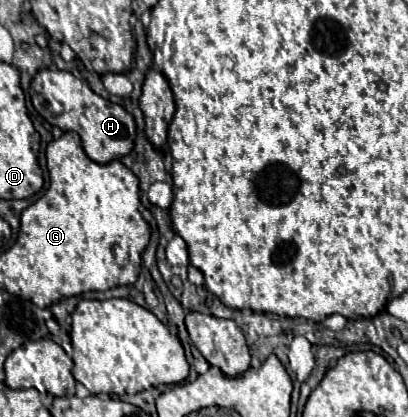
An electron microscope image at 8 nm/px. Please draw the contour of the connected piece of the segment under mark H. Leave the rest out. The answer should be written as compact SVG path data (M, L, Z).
M39 69L33 75L29 95L35 111L45 121L61 127L63 131L75 131L81 137L81 145L89 155L89 159L105 165L109 161L121 159L133 149L133 139L135 139L133 117L121 105L115 105L103 99L101 95L93 93L85 81L77 79L69 71Z

